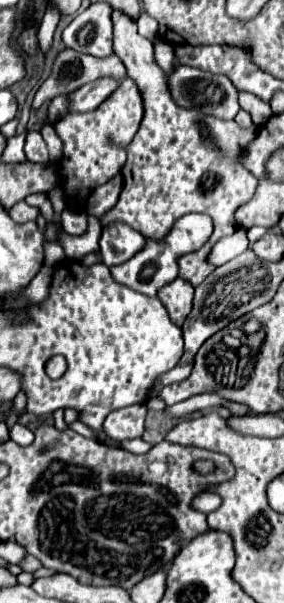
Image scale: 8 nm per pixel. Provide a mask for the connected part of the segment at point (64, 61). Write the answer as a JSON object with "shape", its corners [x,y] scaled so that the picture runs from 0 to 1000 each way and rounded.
{"shape":[[[257,81],[215,85],[187,104],[173,131],[144,141],[116,164],[116,184],[130,184],[158,167],[180,167],[201,158],[257,154],[349,128],[405,128],[412,134],[440,131],[440,108],[405,88],[370,98],[335,98]]]}

